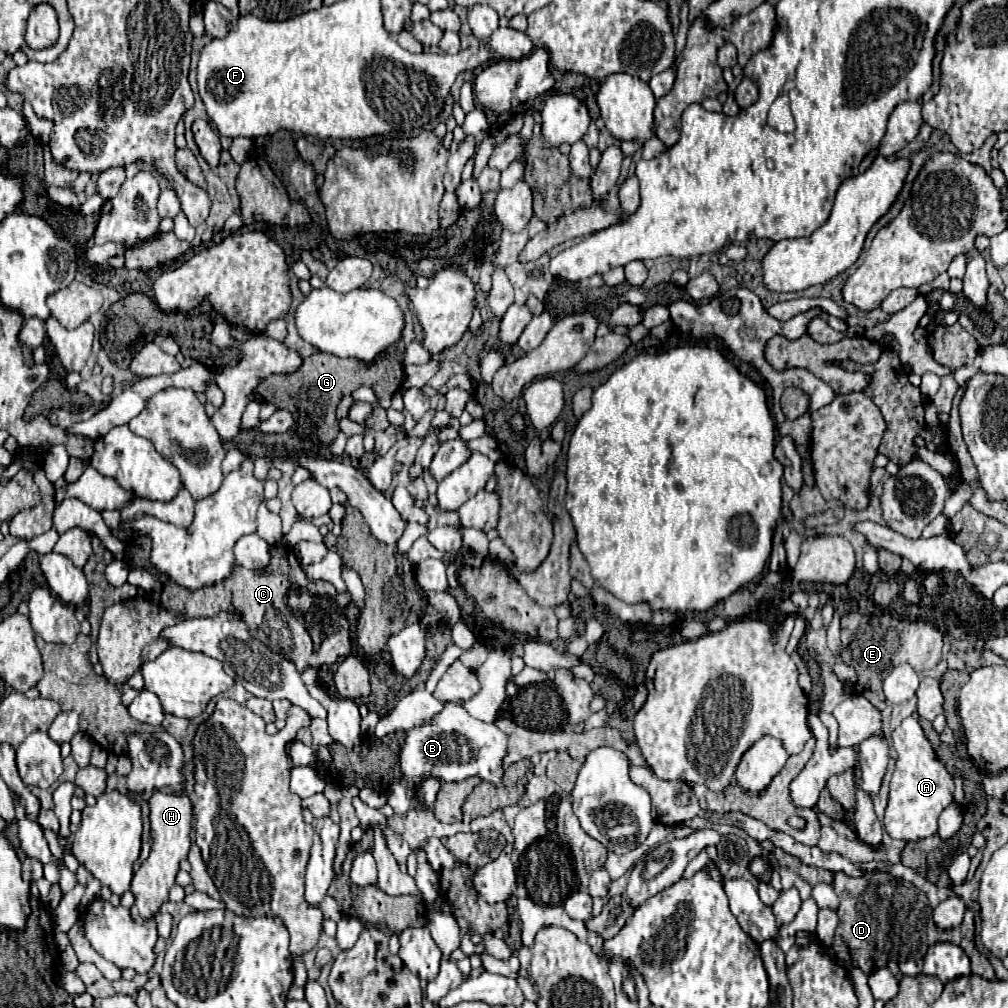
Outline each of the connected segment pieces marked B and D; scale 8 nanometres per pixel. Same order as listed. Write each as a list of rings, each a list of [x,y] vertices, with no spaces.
[[[446,703],[444,711],[436,715],[430,723],[410,729],[406,743],[400,751],[400,763],[414,767],[414,783],[428,775],[440,777],[440,781],[462,781],[472,775],[502,787],[504,757],[508,753],[508,737],[494,723],[484,723],[474,719],[462,705]]]
[[[872,871],[860,879],[836,873],[834,889],[840,897],[840,923],[834,935],[834,951],[864,973],[886,967],[888,961],[922,959],[926,949],[938,941],[932,923],[932,907],[922,891],[904,879],[896,879],[886,871]]]

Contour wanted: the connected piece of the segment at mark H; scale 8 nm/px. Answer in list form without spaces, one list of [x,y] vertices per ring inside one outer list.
[[[154,791],[150,805],[150,837],[152,837],[152,851],[150,857],[140,865],[140,869],[132,877],[130,891],[136,897],[136,907],[142,919],[152,919],[160,905],[168,899],[168,891],[174,885],[178,863],[186,859],[190,851],[190,829],[192,829],[192,803],[186,795],[174,795],[164,791]]]

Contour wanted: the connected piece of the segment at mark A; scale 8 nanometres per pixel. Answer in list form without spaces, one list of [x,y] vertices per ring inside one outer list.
[[[906,717],[892,731],[892,745],[898,753],[898,761],[890,781],[890,799],[884,817],[886,833],[892,839],[904,839],[904,841],[918,841],[930,837],[938,831],[938,815],[942,813],[944,807],[948,807],[954,801],[952,775],[938,761],[916,717]]]

